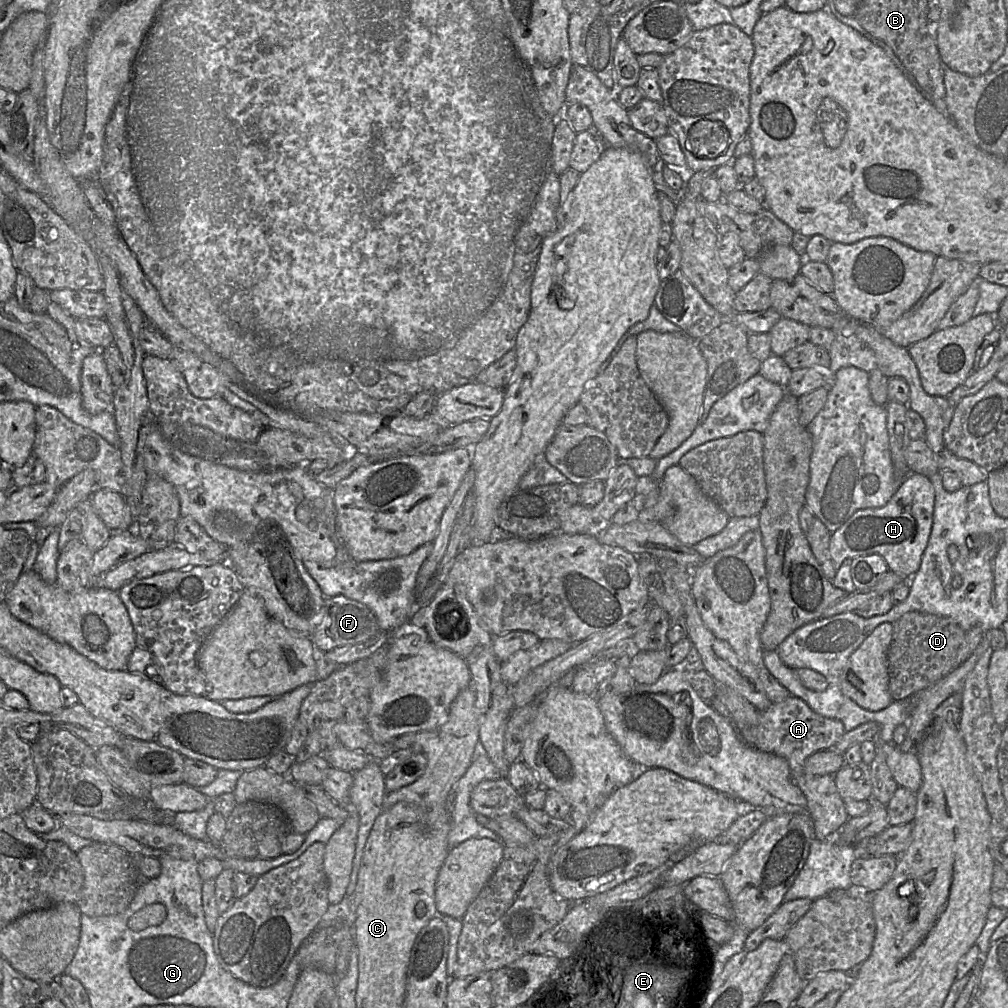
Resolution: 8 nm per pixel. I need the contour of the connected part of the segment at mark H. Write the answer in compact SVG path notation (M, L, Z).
M910 472L901 482L895 494L882 507L856 511L830 537L829 553L835 570L846 559L878 554L884 558L889 570L909 580L920 568L923 553L927 547L933 525L935 493L930 479L922 474Z

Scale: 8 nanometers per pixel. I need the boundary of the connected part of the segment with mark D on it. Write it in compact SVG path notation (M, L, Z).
M911 611L892 623L893 634L888 650L889 691L894 701L909 701L930 688L960 666L957 654L966 631L953 619Z

